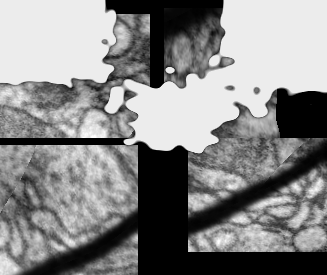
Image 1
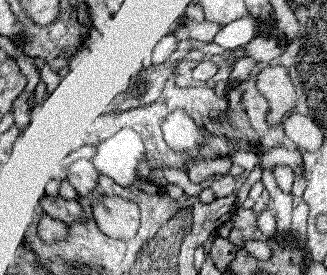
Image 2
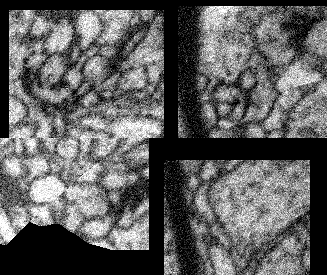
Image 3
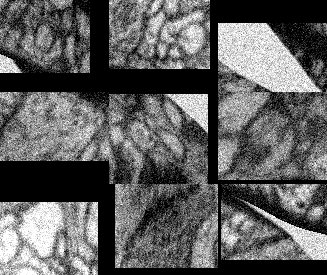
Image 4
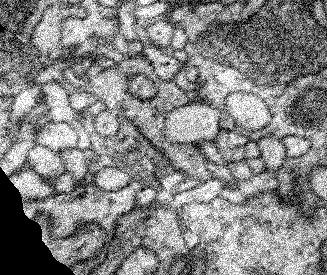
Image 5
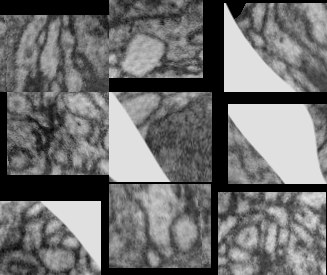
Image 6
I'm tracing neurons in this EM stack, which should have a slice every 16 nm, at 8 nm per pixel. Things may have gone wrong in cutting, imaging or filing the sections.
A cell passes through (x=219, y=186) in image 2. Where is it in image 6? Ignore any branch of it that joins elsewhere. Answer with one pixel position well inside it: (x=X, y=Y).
(x=248, y=237)

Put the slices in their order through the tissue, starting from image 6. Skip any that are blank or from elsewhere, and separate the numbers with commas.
6, 5, 1, 2, 4, 3

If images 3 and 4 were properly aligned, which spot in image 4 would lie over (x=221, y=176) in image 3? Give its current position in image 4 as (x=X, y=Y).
(x=100, y=129)

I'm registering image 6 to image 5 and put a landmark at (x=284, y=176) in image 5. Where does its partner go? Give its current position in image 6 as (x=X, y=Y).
(x=28, y=262)

